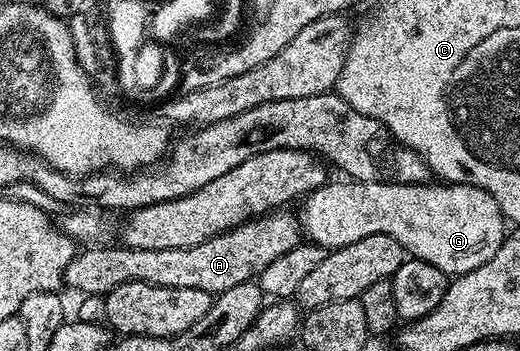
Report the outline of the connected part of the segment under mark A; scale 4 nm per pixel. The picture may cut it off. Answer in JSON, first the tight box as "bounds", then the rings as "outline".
{"bounds":[65,212,289,295],"outline":[[[270,212],[260,218],[234,226],[224,234],[208,238],[203,244],[191,248],[159,248],[140,250],[124,244],[97,246],[82,249],[67,264],[65,269],[66,287],[78,290],[78,295],[109,294],[124,282],[150,282],[167,288],[199,288],[211,295],[221,294],[260,275],[271,260],[279,253],[277,242],[288,243],[289,218],[285,212]]]}

